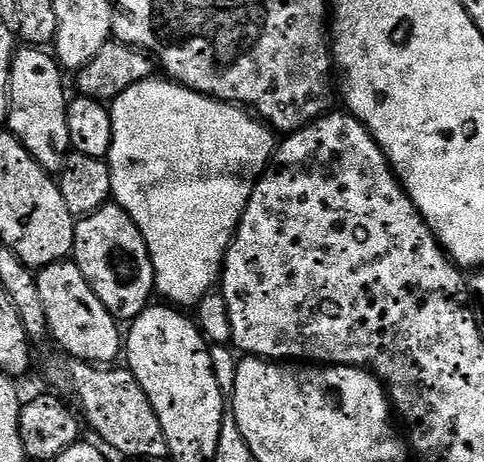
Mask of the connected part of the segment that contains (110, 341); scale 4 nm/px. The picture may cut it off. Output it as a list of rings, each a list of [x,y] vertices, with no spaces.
[[[75,261],[51,263],[36,271],[38,294],[42,296],[42,305],[46,305],[46,321],[51,342],[56,342],[65,352],[65,356],[80,359],[93,365],[112,365],[122,355],[122,327],[98,301],[94,289],[82,277]]]

